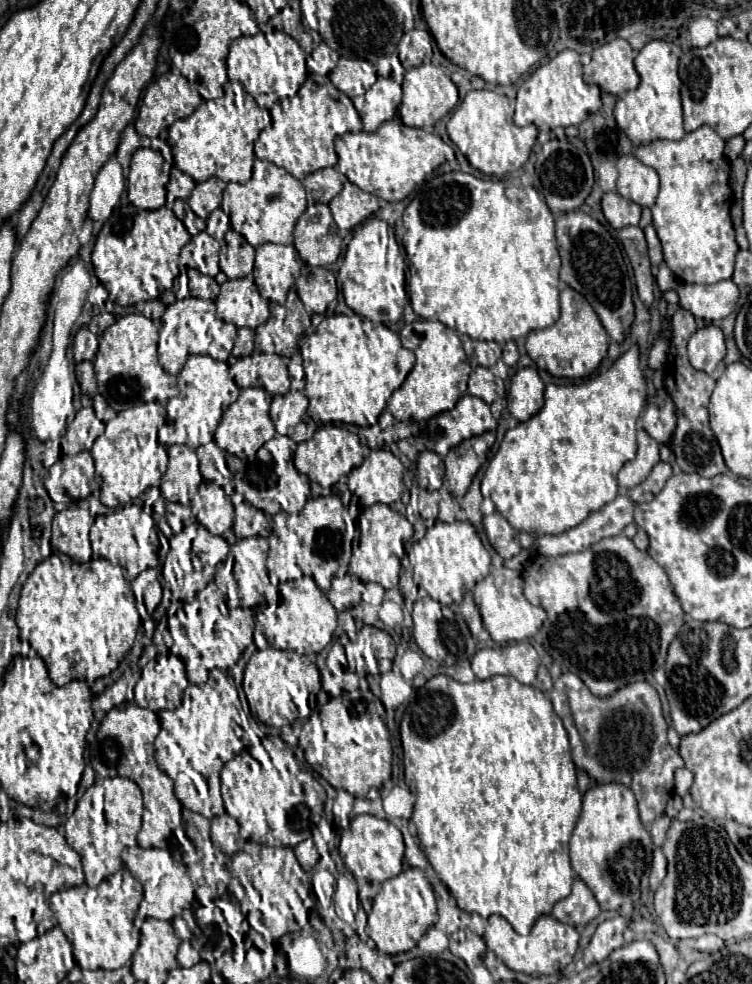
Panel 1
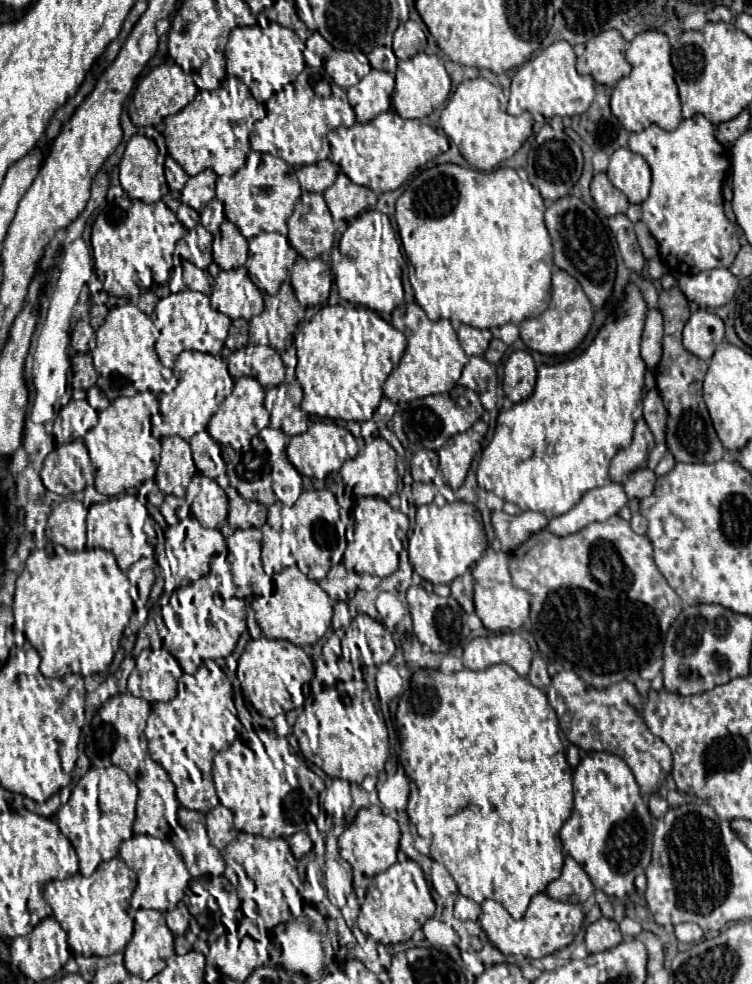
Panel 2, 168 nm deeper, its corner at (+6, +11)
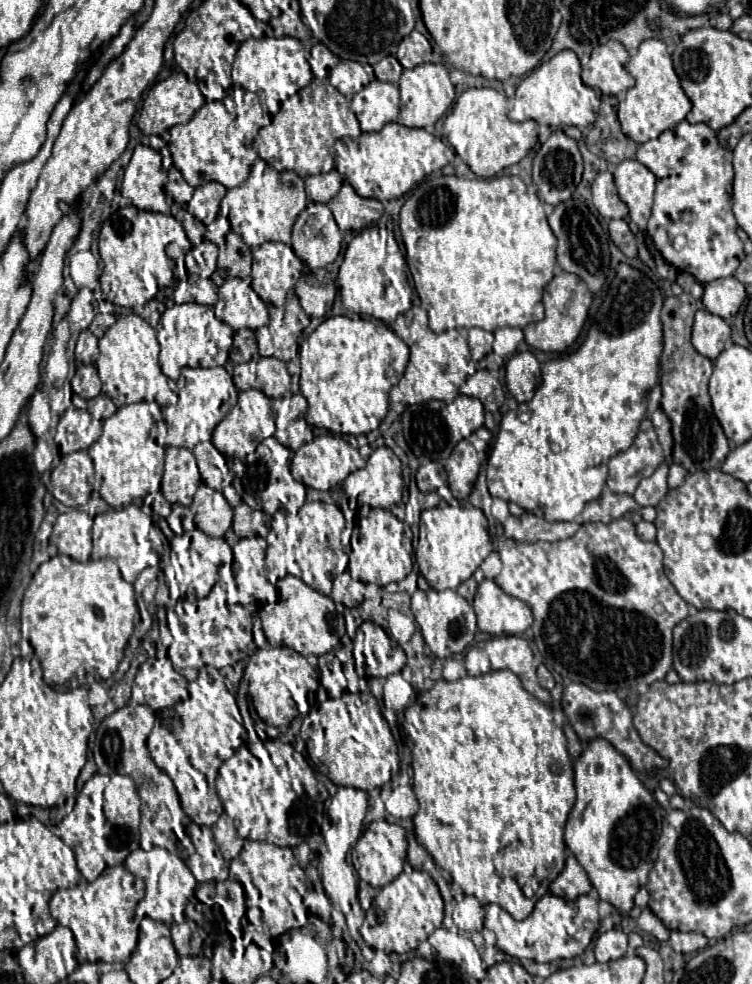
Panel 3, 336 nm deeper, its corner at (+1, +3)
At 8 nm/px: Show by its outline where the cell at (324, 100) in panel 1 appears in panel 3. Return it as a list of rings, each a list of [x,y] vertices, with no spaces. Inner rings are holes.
[[[314,78],[306,88],[284,101],[272,124],[264,126],[254,141],[262,160],[276,170],[292,170],[298,176],[327,173],[334,168],[330,146],[338,138],[358,138],[362,134],[360,124],[350,110],[350,102],[324,78]]]

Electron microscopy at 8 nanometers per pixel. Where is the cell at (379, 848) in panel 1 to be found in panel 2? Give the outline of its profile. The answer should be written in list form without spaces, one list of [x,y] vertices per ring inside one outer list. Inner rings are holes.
[[[363,808],[357,812],[355,820],[339,836],[339,852],[341,852],[341,858],[347,860],[353,868],[359,868],[367,876],[375,876],[397,862],[399,838],[401,838],[399,824],[393,818],[385,814],[373,814],[371,810]],[[347,836],[351,838],[351,844],[347,844]]]

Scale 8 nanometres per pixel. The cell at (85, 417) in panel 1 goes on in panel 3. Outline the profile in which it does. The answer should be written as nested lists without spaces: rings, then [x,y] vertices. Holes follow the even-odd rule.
[[[70,406],[62,416],[56,428],[56,444],[60,454],[70,454],[76,450],[86,450],[102,434],[102,422],[86,412]]]

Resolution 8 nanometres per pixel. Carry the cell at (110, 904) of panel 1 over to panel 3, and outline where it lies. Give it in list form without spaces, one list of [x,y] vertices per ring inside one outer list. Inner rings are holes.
[[[112,866],[106,868],[102,872],[102,876],[98,876],[98,880],[94,882],[86,882],[84,878],[78,882],[76,888],[68,888],[68,890],[58,890],[52,900],[50,900],[50,914],[52,918],[70,928],[78,946],[78,954],[88,960],[88,962],[128,962],[130,954],[136,948],[138,942],[139,924],[134,921],[134,910],[136,904],[142,900],[144,896],[144,880],[132,876],[124,866]]]

